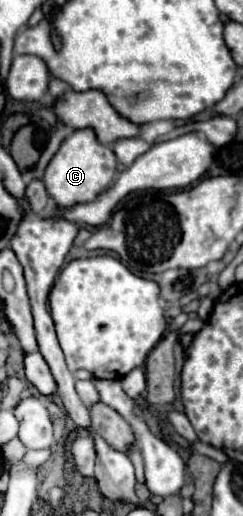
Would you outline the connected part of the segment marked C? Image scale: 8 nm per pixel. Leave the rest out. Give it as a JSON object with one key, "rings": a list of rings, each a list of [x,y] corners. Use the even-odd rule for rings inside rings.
{"rings":[[[91,127],[75,129],[59,147],[55,157],[49,161],[45,171],[45,187],[49,187],[49,195],[55,199],[59,207],[71,207],[73,203],[93,201],[117,173],[117,157],[111,147],[99,143],[95,131]]]}

